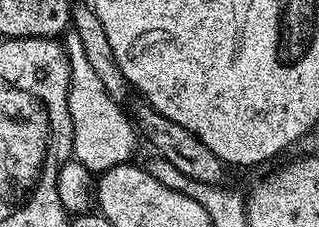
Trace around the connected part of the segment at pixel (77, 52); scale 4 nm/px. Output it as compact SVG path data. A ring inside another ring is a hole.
M68 31L65 36L67 61L71 67L71 85L67 101L69 102L69 118L73 126L74 159L79 160L93 174L108 172L113 166L126 164L135 152L137 132L129 119L128 113L121 109L120 101L109 96L105 85L97 78L92 64L88 63L84 47L75 31Z

